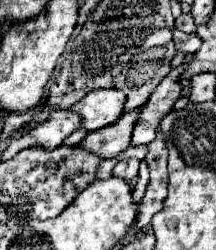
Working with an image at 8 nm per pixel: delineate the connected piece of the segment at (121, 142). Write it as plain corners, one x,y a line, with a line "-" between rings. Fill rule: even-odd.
137,111
123,113
117,123
111,123
109,127
101,127
101,131
93,131
85,135
85,139
79,143
81,149
101,157
101,159
111,159
117,157
121,151
129,147
133,123
137,121

